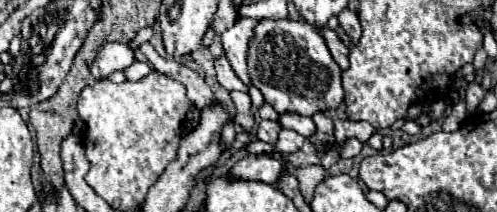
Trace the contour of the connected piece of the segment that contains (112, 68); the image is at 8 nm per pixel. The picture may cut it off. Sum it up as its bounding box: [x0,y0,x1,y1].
[90,42,134,80]

